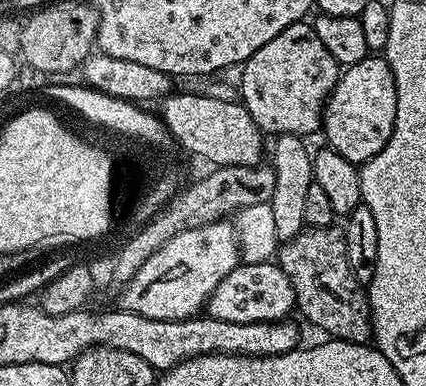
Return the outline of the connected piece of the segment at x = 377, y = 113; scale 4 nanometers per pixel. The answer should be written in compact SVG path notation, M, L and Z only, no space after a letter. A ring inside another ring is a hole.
M370 55L348 66L337 80L337 86L325 105L323 134L329 140L326 141L328 148L335 150L353 165L364 165L379 155L379 151L383 151L391 139L396 106L395 79L384 56Z

